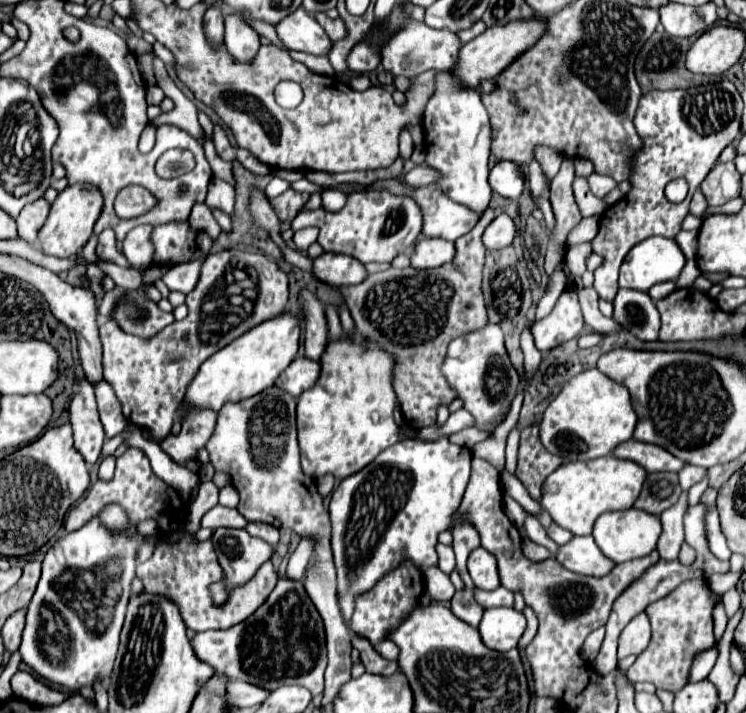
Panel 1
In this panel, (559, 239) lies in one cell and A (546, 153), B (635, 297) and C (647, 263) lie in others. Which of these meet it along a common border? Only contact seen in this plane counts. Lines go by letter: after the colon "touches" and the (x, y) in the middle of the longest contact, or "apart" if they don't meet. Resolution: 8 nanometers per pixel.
A: touches (558, 169)
B: apart
C: apart

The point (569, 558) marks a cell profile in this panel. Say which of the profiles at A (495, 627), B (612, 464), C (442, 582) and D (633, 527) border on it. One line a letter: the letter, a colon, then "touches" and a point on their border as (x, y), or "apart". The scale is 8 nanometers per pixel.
A: apart
B: touches (582, 535)
C: apart
D: touches (601, 551)

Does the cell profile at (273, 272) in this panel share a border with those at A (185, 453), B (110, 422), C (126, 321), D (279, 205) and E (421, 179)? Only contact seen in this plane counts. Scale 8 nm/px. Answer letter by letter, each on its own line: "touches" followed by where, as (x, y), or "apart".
A: touches (163, 437)
B: touches (117, 399)
C: touches (139, 336)
D: apart
E: apart

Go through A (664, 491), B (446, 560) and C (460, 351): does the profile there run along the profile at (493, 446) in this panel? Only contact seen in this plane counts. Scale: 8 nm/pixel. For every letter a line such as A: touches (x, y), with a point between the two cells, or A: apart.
A: apart
B: apart
C: touches (514, 397)

